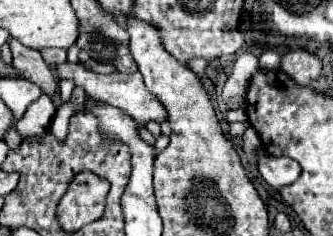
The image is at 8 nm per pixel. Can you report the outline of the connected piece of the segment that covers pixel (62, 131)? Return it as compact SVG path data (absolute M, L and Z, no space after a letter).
M66 102L66 106L58 108L52 122L52 134L58 142L63 142L67 136L70 116L72 116L72 104Z

